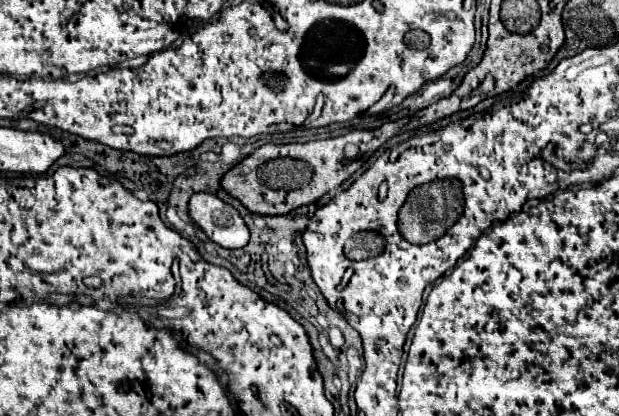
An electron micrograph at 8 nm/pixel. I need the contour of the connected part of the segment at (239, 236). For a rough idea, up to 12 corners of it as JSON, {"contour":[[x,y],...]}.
{"contour":[[194,194],[190,216],[210,240],[242,248],[250,230],[214,194]]}

